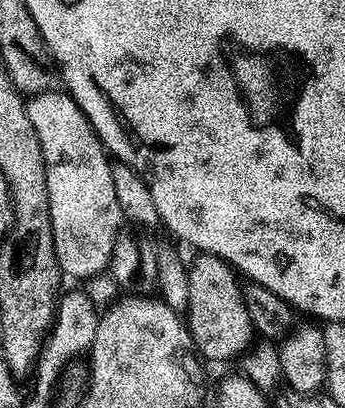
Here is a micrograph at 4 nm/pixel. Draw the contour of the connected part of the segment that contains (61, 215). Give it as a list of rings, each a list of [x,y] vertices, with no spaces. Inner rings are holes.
[[[46,91],[27,101],[33,131],[41,139],[47,164],[47,186],[51,208],[53,247],[60,270],[71,277],[86,279],[111,265],[115,238],[120,236],[125,218],[113,183],[112,158],[103,147],[91,121],[70,93]]]

